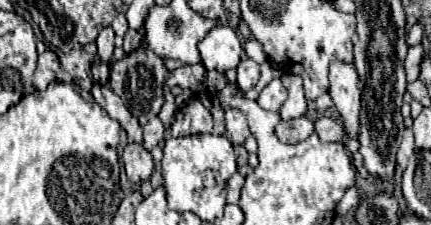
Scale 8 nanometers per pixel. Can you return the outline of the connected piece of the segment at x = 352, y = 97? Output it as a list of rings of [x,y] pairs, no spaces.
[[[333,62],[329,70],[329,94],[333,98],[335,108],[339,110],[345,132],[349,138],[359,136],[359,110],[361,110],[361,92],[357,88],[359,76],[355,72],[353,64],[345,62]]]

